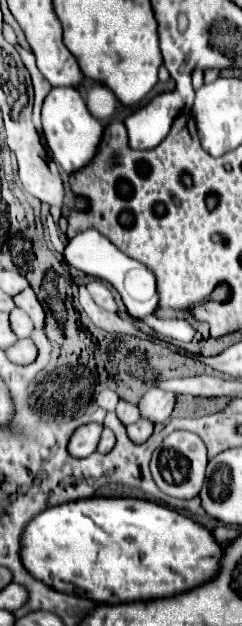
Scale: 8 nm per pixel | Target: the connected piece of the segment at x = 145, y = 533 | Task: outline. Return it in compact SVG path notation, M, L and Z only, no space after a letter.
M86 498L38 514L24 530L22 562L30 574L60 592L90 598L98 604L124 604L178 596L210 582L220 570L222 546L202 524L156 502L140 498Z

